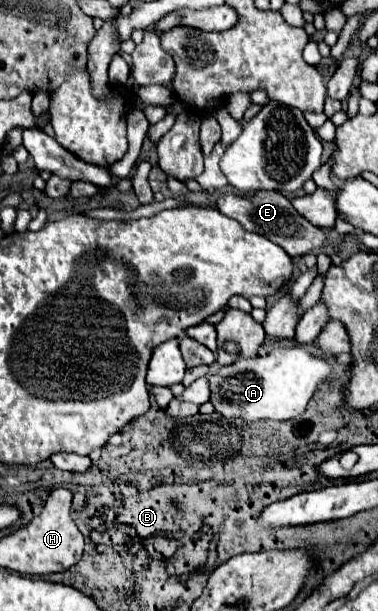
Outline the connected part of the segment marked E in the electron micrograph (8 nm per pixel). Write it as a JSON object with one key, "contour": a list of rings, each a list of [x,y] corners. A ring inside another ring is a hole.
{"contour":[[[263,190],[263,192],[255,192],[253,196],[239,196],[239,194],[227,192],[227,194],[221,194],[217,198],[217,210],[223,212],[225,216],[231,216],[237,222],[241,222],[245,226],[245,230],[263,234],[271,242],[279,244],[291,258],[293,256],[303,256],[303,254],[311,252],[313,248],[319,248],[323,244],[323,240],[325,240],[323,230],[313,226],[311,222],[307,222],[291,206],[291,202],[283,194],[279,194],[279,192]]]}

